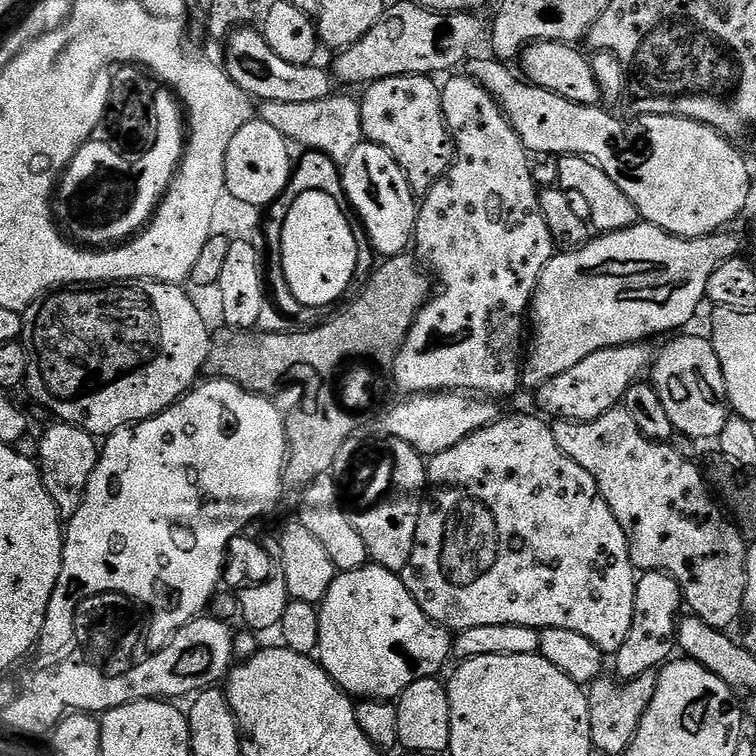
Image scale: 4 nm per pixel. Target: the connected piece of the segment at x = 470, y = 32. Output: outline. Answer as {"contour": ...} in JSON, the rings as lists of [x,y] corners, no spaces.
{"contour":[[[414,2],[408,4],[396,4],[385,7],[382,18],[354,46],[343,49],[336,60],[334,76],[337,81],[344,84],[360,84],[367,86],[373,84],[375,80],[390,78],[391,76],[432,76],[436,72],[451,73],[453,70],[465,63],[469,59],[468,51],[472,48],[472,43],[476,40],[476,19],[471,12],[431,12],[425,8],[419,8]]]}

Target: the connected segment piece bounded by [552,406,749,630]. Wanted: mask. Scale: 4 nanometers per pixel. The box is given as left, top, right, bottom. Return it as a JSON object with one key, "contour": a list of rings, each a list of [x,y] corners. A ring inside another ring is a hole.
{"contour":[[[623,406],[606,410],[606,414],[593,420],[557,419],[552,424],[552,433],[561,450],[594,478],[602,498],[606,498],[606,506],[618,518],[618,526],[626,534],[632,567],[641,573],[669,572],[680,584],[683,603],[692,607],[691,615],[715,628],[731,629],[731,624],[739,616],[741,619],[744,612],[749,545],[744,533],[714,499],[703,471],[697,465],[695,468],[682,453],[675,452],[671,443],[646,438],[634,418],[630,418],[630,410]]]}

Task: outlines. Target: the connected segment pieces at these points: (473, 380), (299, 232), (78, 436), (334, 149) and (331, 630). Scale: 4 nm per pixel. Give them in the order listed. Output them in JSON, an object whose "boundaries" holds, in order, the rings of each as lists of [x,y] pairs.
{"boundaries":[[[[452,74],[443,81],[440,89],[442,98],[442,114],[448,123],[448,130],[452,133],[452,139],[456,142],[456,161],[430,186],[430,190],[419,201],[416,213],[416,231],[414,233],[414,252],[417,257],[430,269],[431,275],[440,279],[440,293],[433,295],[428,303],[420,309],[416,316],[414,326],[406,334],[404,344],[394,357],[392,372],[396,375],[396,384],[404,391],[404,394],[418,392],[471,392],[489,398],[501,398],[508,396],[522,384],[522,345],[526,340],[526,317],[530,312],[532,293],[536,290],[536,283],[542,274],[542,270],[551,262],[554,255],[554,245],[550,226],[546,226],[546,218],[542,218],[542,206],[538,183],[532,177],[532,164],[530,153],[524,147],[522,138],[514,130],[514,126],[506,118],[506,114],[500,109],[500,104],[483,88],[478,81],[473,80],[467,74]]],[[[307,192],[296,198],[294,206],[290,206],[290,214],[286,214],[286,222],[282,226],[282,270],[286,278],[286,286],[290,286],[290,294],[294,294],[297,305],[304,308],[328,308],[335,300],[345,299],[344,291],[353,287],[358,262],[358,246],[356,231],[346,222],[344,204],[331,192]]],[[[52,422],[40,440],[40,456],[38,467],[40,477],[46,486],[46,494],[50,494],[61,517],[70,518],[82,506],[82,498],[86,494],[86,486],[90,482],[90,474],[94,474],[94,466],[100,460],[100,448],[97,437],[91,436],[76,424]]],[[[333,94],[318,102],[265,100],[261,108],[264,109],[261,112],[259,109],[259,119],[274,126],[274,130],[283,134],[285,140],[293,145],[301,144],[301,149],[326,154],[338,165],[343,166],[350,158],[350,154],[354,154],[354,150],[358,150],[358,146],[365,143],[362,130],[362,110],[360,101],[355,95],[352,97]]],[[[371,562],[358,570],[336,575],[330,590],[320,601],[318,611],[318,662],[340,690],[353,698],[395,701],[414,681],[440,674],[436,672],[443,670],[448,656],[450,660],[454,652],[449,629],[428,619],[418,602],[414,602],[410,590],[406,590],[403,579],[389,568],[379,568]]]]}

